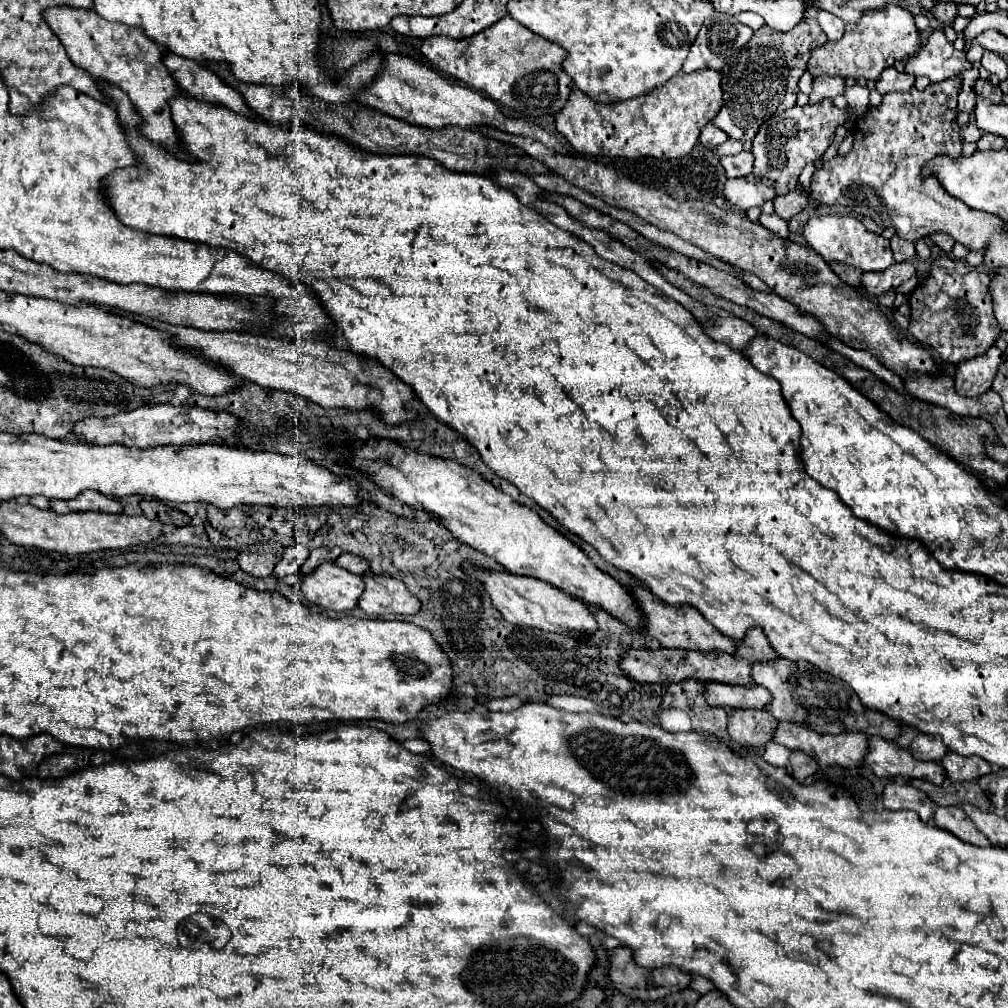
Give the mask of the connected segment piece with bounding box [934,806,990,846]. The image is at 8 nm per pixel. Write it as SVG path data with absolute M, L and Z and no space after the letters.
M938 806L934 812L934 824L956 834L960 840L974 846L990 846L988 838L976 830L976 824L964 814L960 806Z

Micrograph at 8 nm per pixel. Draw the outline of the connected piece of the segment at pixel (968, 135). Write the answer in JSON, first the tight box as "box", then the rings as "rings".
{"box":[960,122,982,142],"rings":[[[974,122],[962,126],[960,134],[962,134],[962,142],[976,142],[976,140],[982,136],[982,132],[978,130],[978,126],[976,126]]]}

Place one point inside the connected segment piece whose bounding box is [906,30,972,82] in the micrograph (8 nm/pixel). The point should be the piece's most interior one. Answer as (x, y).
(938, 59)

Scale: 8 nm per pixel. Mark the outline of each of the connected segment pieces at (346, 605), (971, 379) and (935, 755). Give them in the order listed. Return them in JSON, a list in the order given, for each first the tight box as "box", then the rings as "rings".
[{"box":[300,562,364,612],"rings":[[[324,562],[312,574],[302,576],[300,588],[308,602],[326,610],[346,612],[358,604],[364,582],[362,576],[356,576],[334,562]]]},{"box":[956,346,1004,396],"rings":[[[996,346],[988,348],[984,354],[964,360],[956,366],[956,392],[960,396],[980,396],[990,390],[1000,364],[1004,362],[1004,352]]]},{"box":[910,734,948,762],"rings":[[[918,734],[912,744],[910,744],[910,752],[914,758],[920,760],[930,760],[930,762],[940,762],[942,756],[948,752],[948,748],[944,746],[940,736],[932,736],[932,734]]]}]

